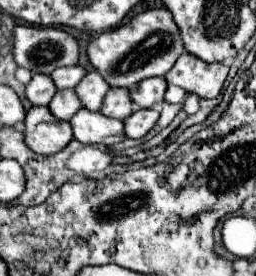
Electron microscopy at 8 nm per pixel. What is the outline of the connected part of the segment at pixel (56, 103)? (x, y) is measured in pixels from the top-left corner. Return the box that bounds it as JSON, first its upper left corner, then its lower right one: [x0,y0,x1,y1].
[49,90,81,120]

